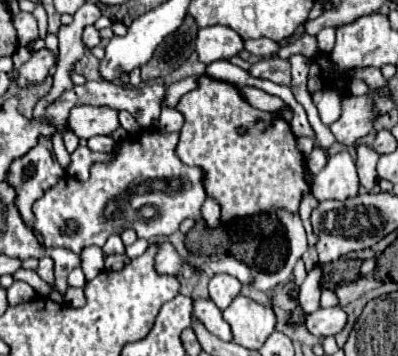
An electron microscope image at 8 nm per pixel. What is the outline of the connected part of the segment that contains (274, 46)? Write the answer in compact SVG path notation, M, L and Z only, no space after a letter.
M247 39L245 49L257 57L273 57L279 53L281 45L277 41L271 41L271 39Z

